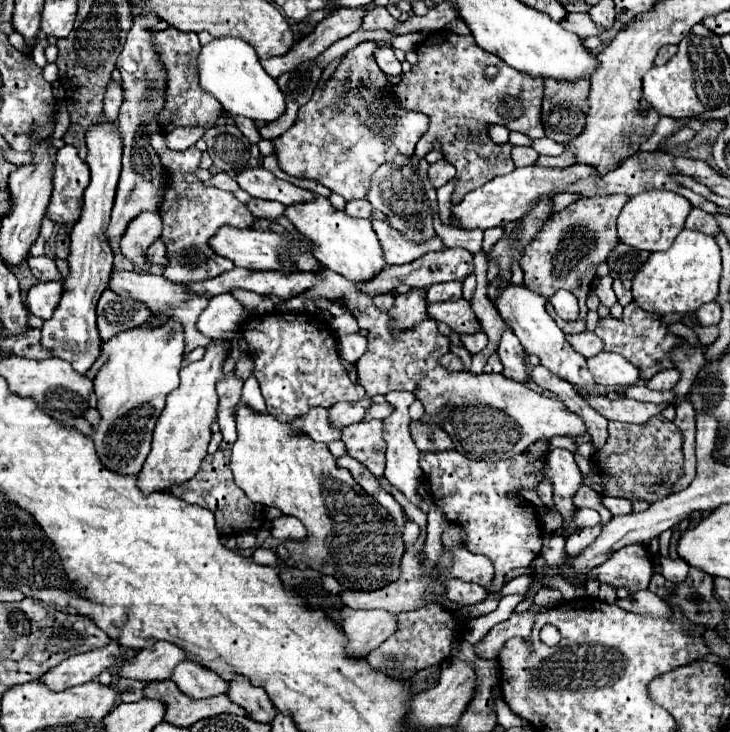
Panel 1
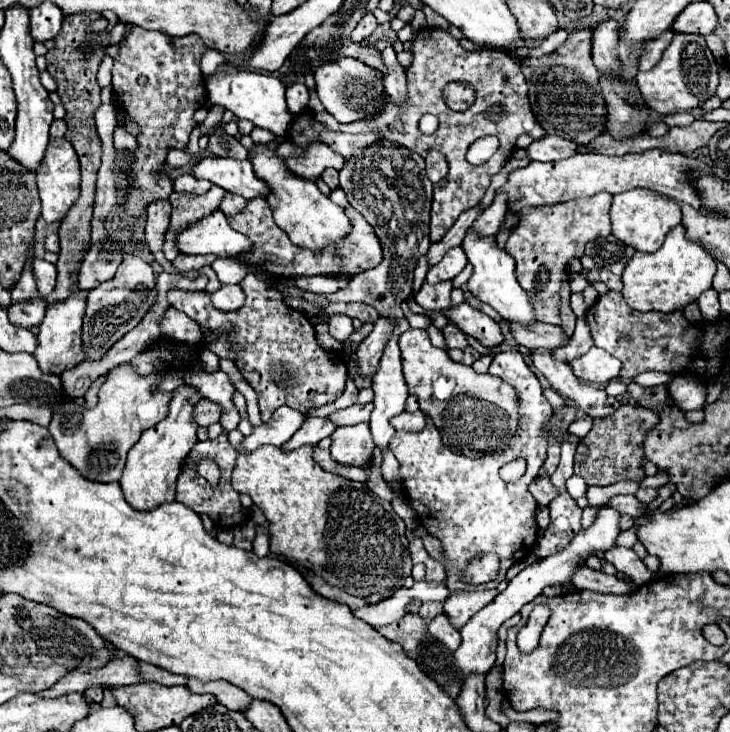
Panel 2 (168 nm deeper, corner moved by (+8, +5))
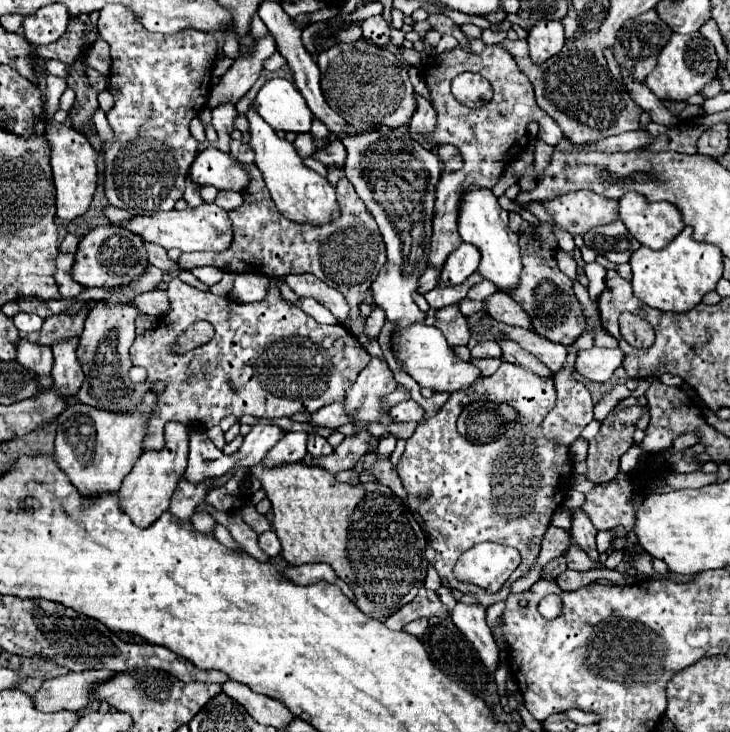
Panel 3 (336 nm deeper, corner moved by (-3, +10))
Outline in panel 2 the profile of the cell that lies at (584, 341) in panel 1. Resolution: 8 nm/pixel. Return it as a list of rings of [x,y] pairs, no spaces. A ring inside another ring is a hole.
[[[538,323],[536,327],[512,327],[512,335],[518,341],[518,345],[526,349],[558,349],[570,343],[570,335],[562,331],[562,327]]]

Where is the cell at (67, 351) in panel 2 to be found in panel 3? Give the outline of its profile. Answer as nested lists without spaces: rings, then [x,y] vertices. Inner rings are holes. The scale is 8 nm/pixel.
[[[69,338],[65,342],[59,342],[53,346],[53,382],[55,382],[55,390],[59,390],[59,396],[67,398],[67,402],[71,402],[81,384],[83,384],[83,370],[77,362],[75,350],[77,350],[79,338]]]

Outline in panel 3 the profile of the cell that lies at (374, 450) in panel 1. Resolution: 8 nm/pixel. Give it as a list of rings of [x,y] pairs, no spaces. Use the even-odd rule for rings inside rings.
[[[361,432],[357,436],[347,436],[329,456],[317,458],[311,454],[305,454],[301,460],[307,466],[319,466],[331,474],[337,474],[341,470],[351,470],[355,466],[355,460],[359,460],[365,452],[375,448],[375,438],[369,432]]]

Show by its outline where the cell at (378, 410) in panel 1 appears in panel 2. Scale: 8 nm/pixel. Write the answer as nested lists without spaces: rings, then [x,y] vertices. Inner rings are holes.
[[[366,403],[366,405],[350,405],[346,409],[340,409],[336,413],[330,415],[330,419],[336,419],[336,425],[358,425],[360,421],[368,421],[370,413],[372,413],[374,405]]]

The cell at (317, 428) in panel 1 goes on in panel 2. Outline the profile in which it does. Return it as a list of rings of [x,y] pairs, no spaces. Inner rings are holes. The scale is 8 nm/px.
[[[278,407],[268,423],[254,427],[252,435],[244,439],[244,451],[252,451],[260,445],[276,445],[276,447],[284,445],[302,427],[304,419],[306,419],[304,413],[292,407]]]

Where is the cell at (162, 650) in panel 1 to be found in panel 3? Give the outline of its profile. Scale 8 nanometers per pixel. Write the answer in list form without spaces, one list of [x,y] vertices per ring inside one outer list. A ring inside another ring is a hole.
[[[87,670],[83,674],[69,672],[59,678],[43,682],[37,694],[31,696],[33,704],[41,712],[61,712],[61,710],[83,710],[91,696],[91,686],[105,682],[113,676],[107,670]]]

